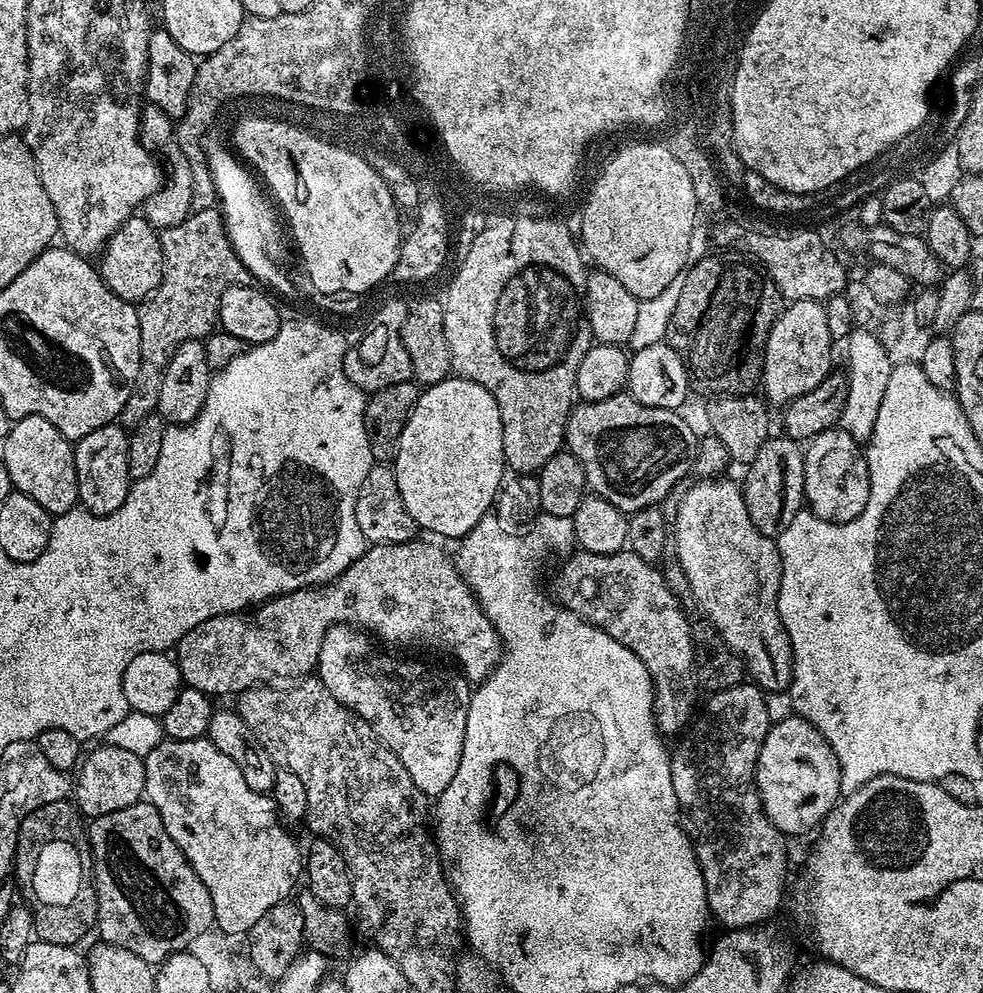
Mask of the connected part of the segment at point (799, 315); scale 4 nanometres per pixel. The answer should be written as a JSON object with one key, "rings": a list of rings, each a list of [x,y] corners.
{"rings":[[[794,300],[781,311],[762,349],[764,391],[769,405],[783,406],[814,390],[833,371],[834,341],[826,327],[826,310],[819,300]]]}

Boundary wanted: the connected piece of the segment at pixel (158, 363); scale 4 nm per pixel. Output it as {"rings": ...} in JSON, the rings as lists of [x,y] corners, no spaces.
{"rings":[[[213,206],[187,215],[184,220],[159,233],[164,269],[160,285],[137,307],[140,335],[140,369],[118,423],[131,430],[142,418],[153,415],[158,406],[162,378],[174,350],[187,340],[203,341],[217,327],[220,299],[230,286],[253,286],[254,277],[232,249],[221,209]]]}

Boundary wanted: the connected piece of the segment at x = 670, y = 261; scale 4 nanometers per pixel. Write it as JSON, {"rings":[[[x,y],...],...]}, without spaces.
{"rings":[[[646,142],[641,148],[633,145],[627,152],[615,149],[612,155],[608,165],[601,170],[600,177],[592,184],[592,193],[584,204],[578,240],[587,259],[591,263],[593,260],[599,271],[618,278],[618,282],[622,282],[630,294],[642,301],[654,298],[654,294],[662,294],[662,290],[666,290],[670,282],[681,279],[685,271],[684,253],[689,228],[697,220],[692,214],[694,189],[685,167],[669,156],[666,146]]]}

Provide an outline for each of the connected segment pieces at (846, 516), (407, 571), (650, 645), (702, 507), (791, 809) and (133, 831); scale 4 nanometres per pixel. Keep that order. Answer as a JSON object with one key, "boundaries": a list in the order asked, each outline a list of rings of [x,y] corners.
{"boundaries":[[[[837,426],[815,436],[803,453],[804,498],[810,511],[832,524],[845,524],[858,518],[870,498],[868,458],[861,441]]],[[[417,538],[410,542],[365,547],[364,553],[345,572],[327,584],[296,588],[283,596],[265,600],[251,610],[227,612],[198,622],[198,626],[176,644],[174,661],[187,687],[204,692],[210,698],[231,697],[247,688],[275,681],[272,680],[275,676],[292,681],[307,677],[311,673],[308,671],[316,668],[322,638],[333,624],[359,626],[373,637],[389,640],[392,644],[420,643],[424,648],[449,648],[457,660],[455,663],[473,686],[479,686],[492,673],[502,655],[500,635],[494,630],[490,618],[486,618],[468,583],[461,578],[453,557],[449,553],[447,556],[438,545]]],[[[576,550],[556,576],[554,596],[563,607],[603,628],[642,658],[656,691],[657,729],[668,738],[683,733],[697,711],[698,648],[692,638],[693,625],[680,609],[682,601],[664,581],[663,571],[627,550],[605,556]]],[[[700,478],[696,485],[685,494],[680,500],[680,505],[676,508],[676,520],[674,516],[674,559],[682,566],[686,578],[690,582],[692,600],[702,611],[705,612],[707,623],[716,629],[716,635],[731,652],[736,653],[744,661],[747,675],[751,677],[759,688],[763,688],[765,693],[788,692],[792,687],[792,647],[788,632],[784,628],[784,623],[778,610],[778,594],[780,593],[780,549],[777,541],[773,537],[762,534],[754,522],[750,522],[750,514],[746,510],[744,494],[739,483],[725,478]]],[[[793,714],[769,727],[756,759],[756,788],[771,824],[785,837],[800,836],[823,824],[841,799],[838,758],[816,725]]],[[[141,802],[126,806],[126,810],[114,810],[114,814],[102,814],[87,825],[86,831],[96,886],[95,931],[100,932],[103,943],[122,946],[122,950],[130,950],[130,954],[138,954],[138,958],[156,966],[170,954],[187,950],[198,934],[213,927],[210,894],[190,862],[186,862],[182,850],[166,834],[154,805]]]]}

